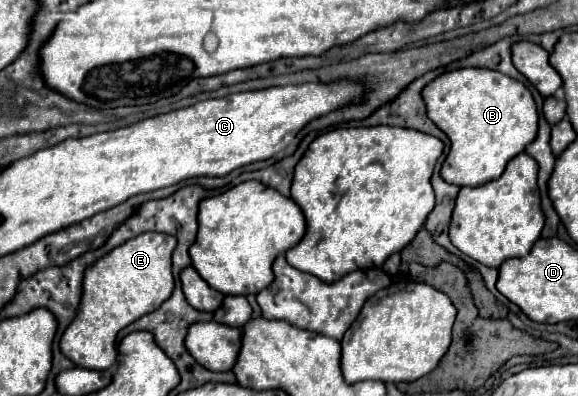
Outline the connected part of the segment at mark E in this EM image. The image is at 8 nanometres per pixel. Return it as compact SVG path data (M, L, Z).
M145 232L111 250L85 270L83 300L77 318L61 338L61 352L81 368L107 370L117 362L117 334L145 314L155 312L175 288L173 256L175 236Z

